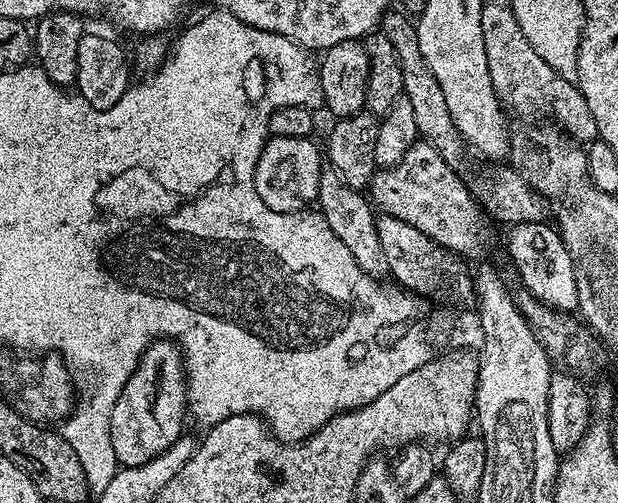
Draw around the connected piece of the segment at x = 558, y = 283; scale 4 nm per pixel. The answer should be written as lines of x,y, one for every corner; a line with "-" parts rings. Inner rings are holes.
548,223
512,225
509,236
509,256
521,275
520,287
536,300
558,314
569,314
577,308
577,283
571,254
561,241
556,227

